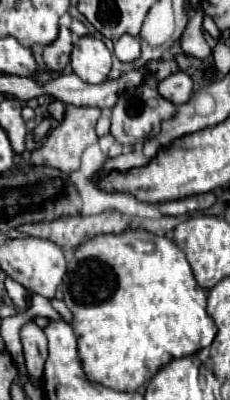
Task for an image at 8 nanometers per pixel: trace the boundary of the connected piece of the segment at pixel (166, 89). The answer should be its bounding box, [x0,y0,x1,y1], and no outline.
[157,72,193,104]

